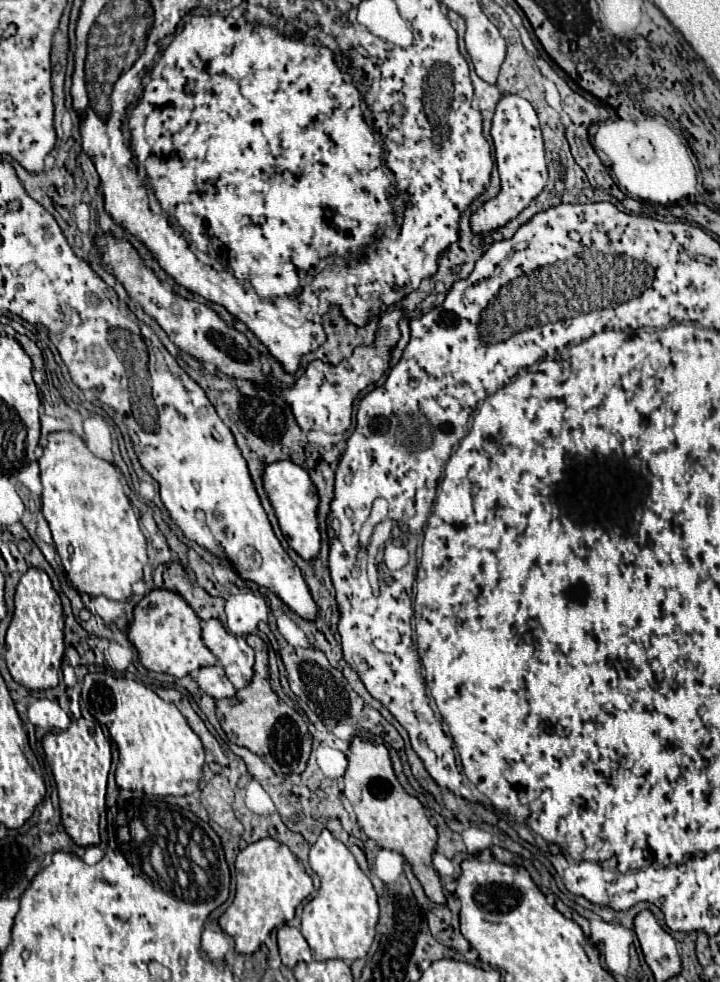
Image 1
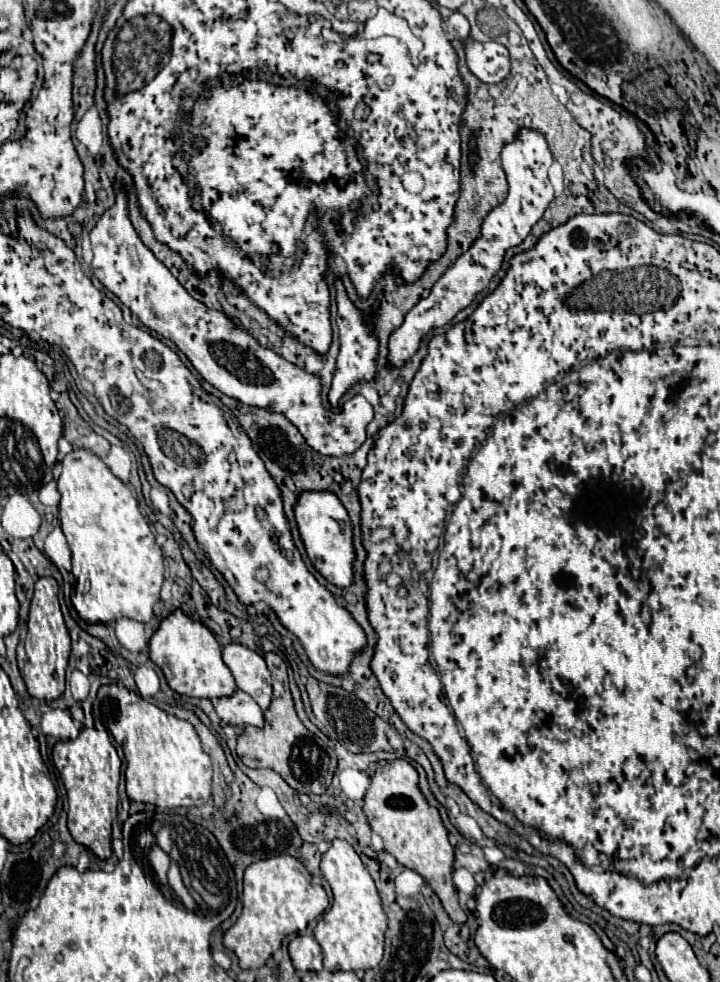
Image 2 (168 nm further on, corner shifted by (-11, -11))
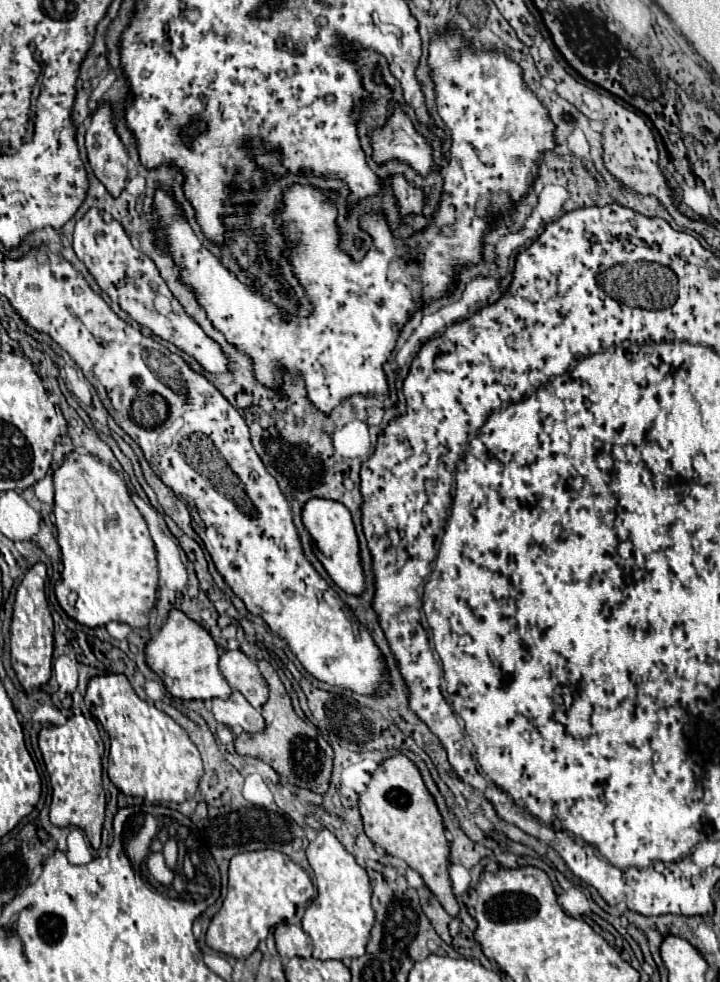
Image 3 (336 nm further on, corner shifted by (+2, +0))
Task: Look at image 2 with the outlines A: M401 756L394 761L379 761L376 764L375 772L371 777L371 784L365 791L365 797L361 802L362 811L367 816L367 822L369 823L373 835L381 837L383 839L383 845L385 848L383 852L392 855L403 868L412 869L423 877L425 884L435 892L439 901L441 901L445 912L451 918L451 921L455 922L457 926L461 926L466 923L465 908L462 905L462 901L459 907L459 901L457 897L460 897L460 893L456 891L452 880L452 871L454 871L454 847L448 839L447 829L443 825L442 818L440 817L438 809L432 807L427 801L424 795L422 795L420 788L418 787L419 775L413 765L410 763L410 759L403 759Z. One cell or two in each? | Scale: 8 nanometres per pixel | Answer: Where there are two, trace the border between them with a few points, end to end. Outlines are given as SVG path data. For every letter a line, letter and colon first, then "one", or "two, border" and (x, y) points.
A: one

